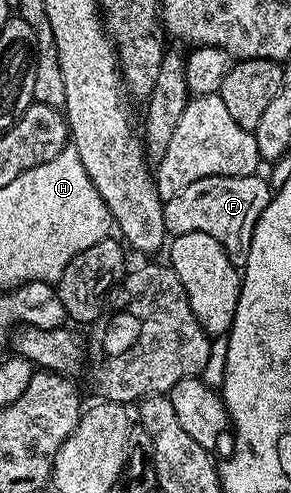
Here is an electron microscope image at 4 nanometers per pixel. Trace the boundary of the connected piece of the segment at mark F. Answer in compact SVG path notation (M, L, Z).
M258 173L244 177L221 175L192 181L188 189L176 193L176 197L162 204L167 232L174 237L186 233L206 233L223 246L234 267L245 268L256 221L260 221L260 213L264 213L270 204L272 194L271 184L260 176Z

